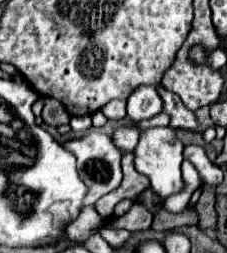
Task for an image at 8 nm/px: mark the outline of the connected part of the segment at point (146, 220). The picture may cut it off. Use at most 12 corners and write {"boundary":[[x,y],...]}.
{"boundary":[[132,204],[122,218],[108,222],[130,232],[148,230],[152,212],[144,204]]}

